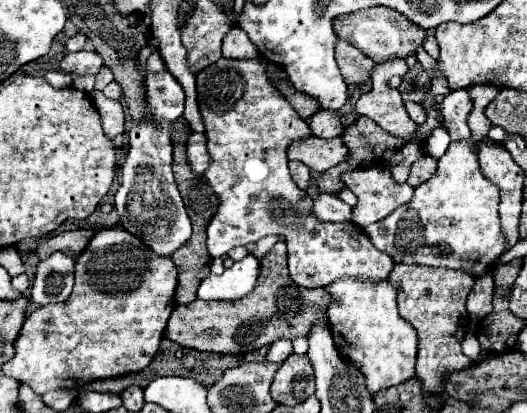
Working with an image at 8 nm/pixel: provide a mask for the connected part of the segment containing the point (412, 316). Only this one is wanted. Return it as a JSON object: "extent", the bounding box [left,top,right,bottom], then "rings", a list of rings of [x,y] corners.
{"extent":[389,263,475,397],"rings":[[[399,263],[391,269],[389,281],[397,287],[399,315],[409,321],[419,335],[419,353],[415,367],[417,377],[423,381],[423,391],[427,391],[427,397],[431,397],[439,389],[445,371],[461,371],[473,363],[461,353],[461,339],[463,333],[467,333],[469,325],[465,301],[475,279],[459,269]]]}

